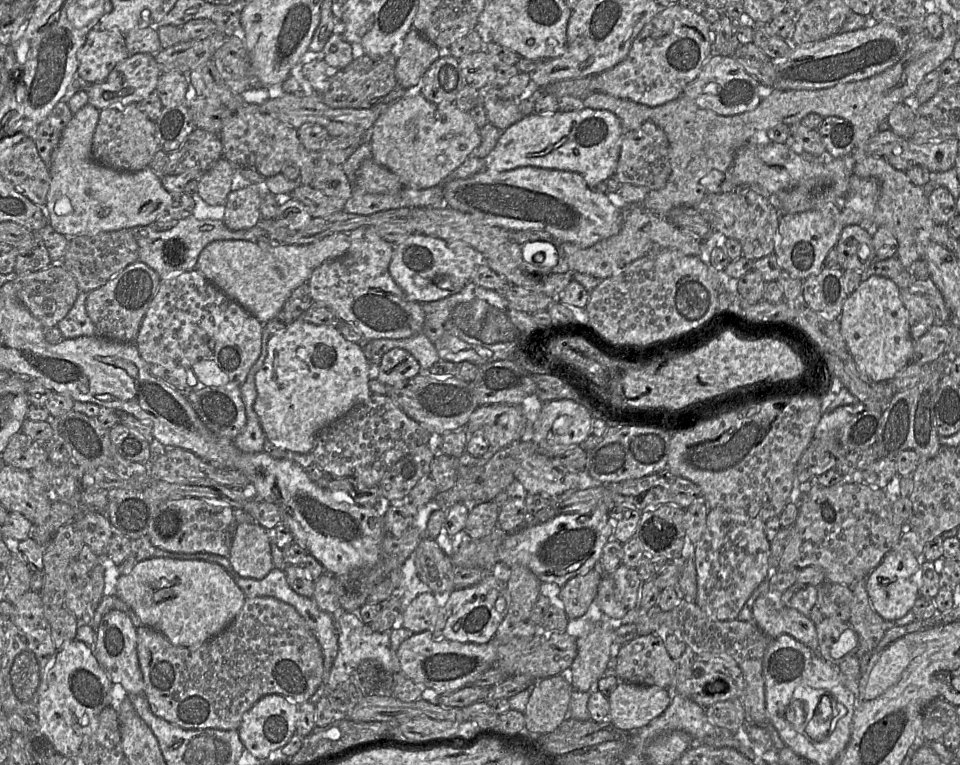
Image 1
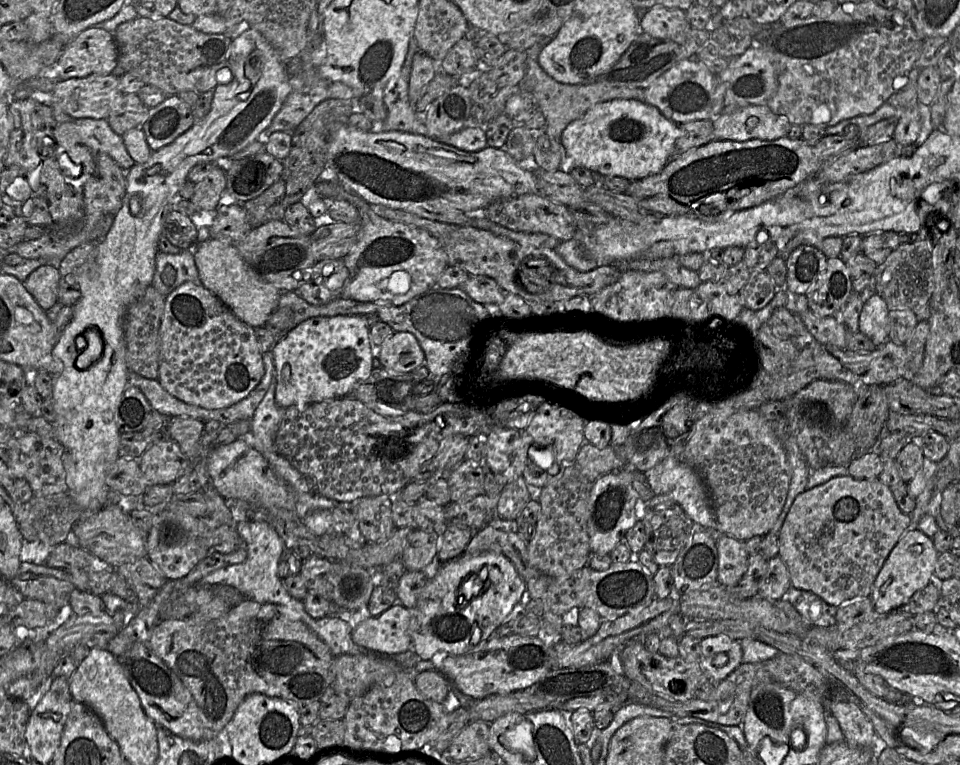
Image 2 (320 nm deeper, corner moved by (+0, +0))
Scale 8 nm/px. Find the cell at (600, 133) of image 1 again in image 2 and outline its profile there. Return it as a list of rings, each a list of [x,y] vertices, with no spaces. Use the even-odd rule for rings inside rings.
[[[613,99],[598,103],[582,117],[570,122],[561,134],[561,144],[571,169],[584,167],[602,176],[640,180],[659,173],[675,155],[675,142],[680,136],[680,125],[666,118],[657,107],[635,99]]]

